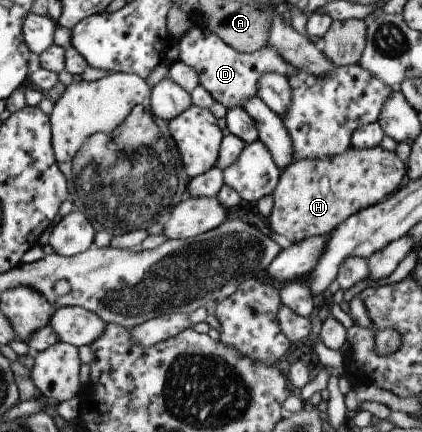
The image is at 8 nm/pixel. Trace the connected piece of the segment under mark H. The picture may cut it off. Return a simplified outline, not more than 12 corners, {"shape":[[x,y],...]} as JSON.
{"shape":[[381,146],[293,160],[271,193],[285,244],[384,200],[405,162]]}

